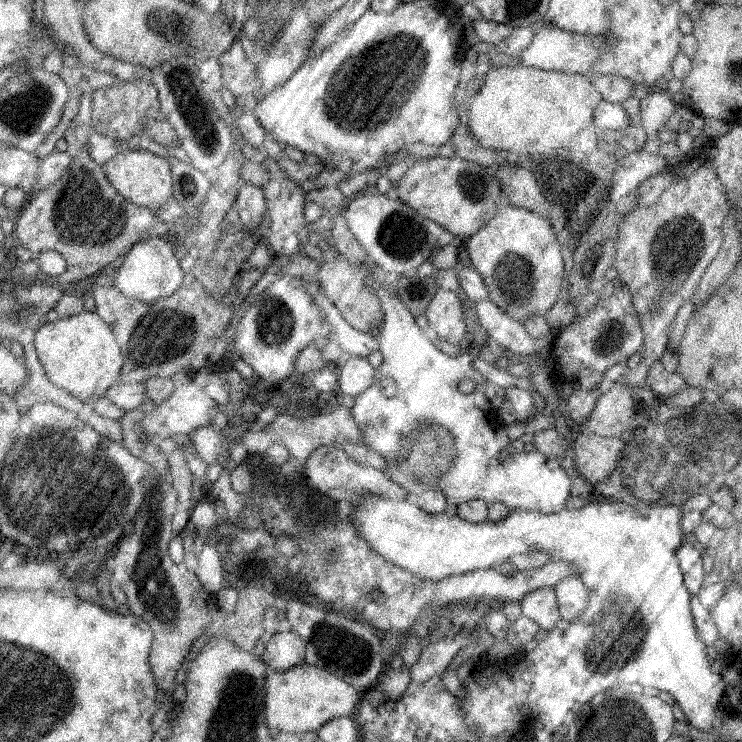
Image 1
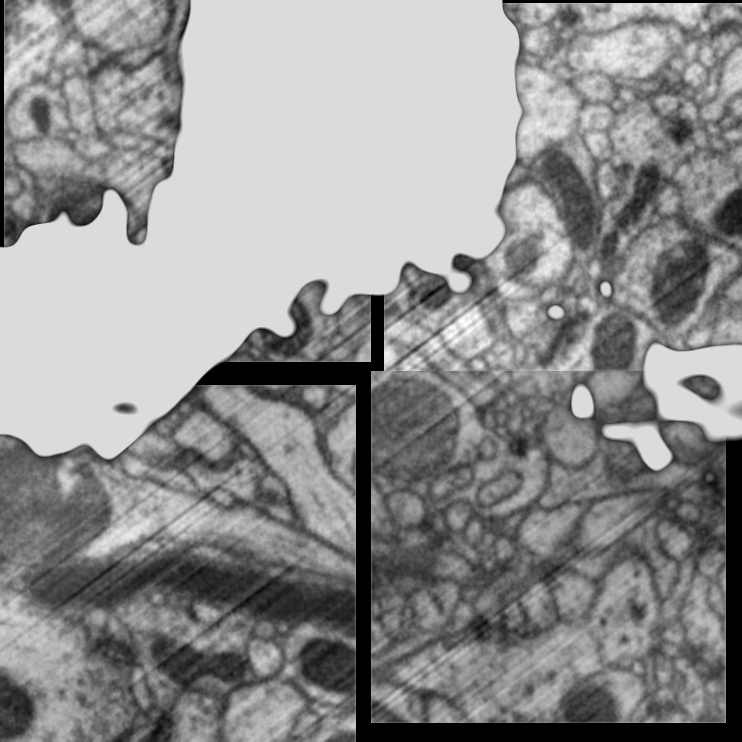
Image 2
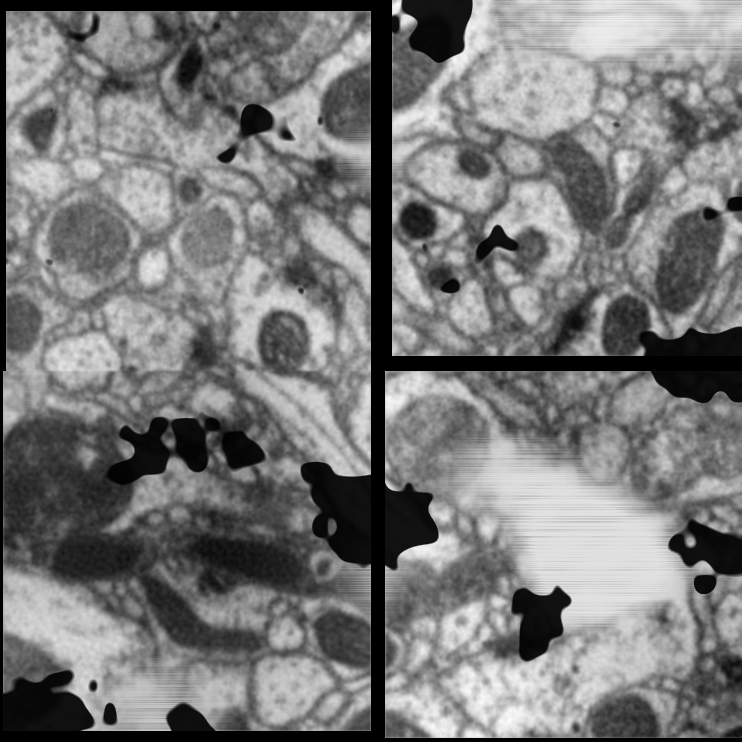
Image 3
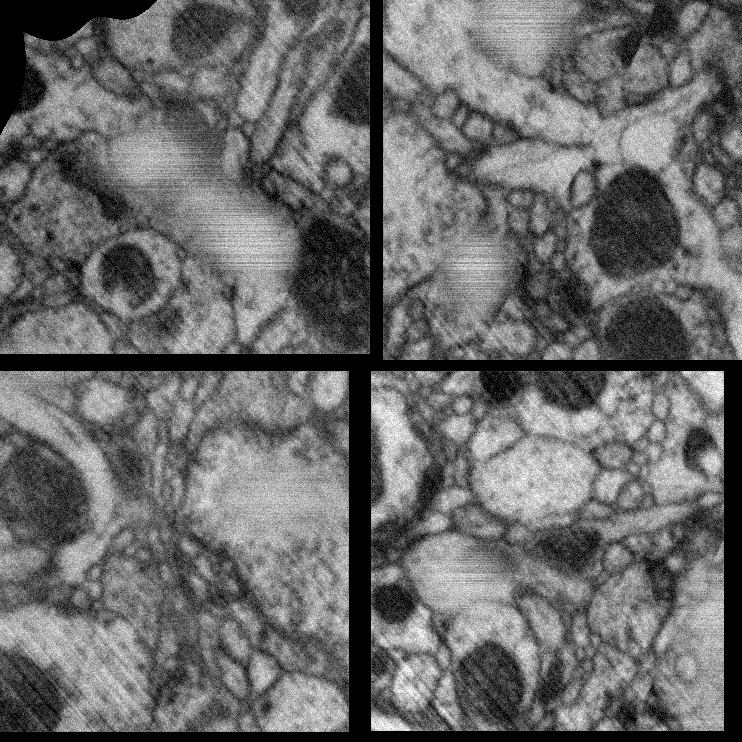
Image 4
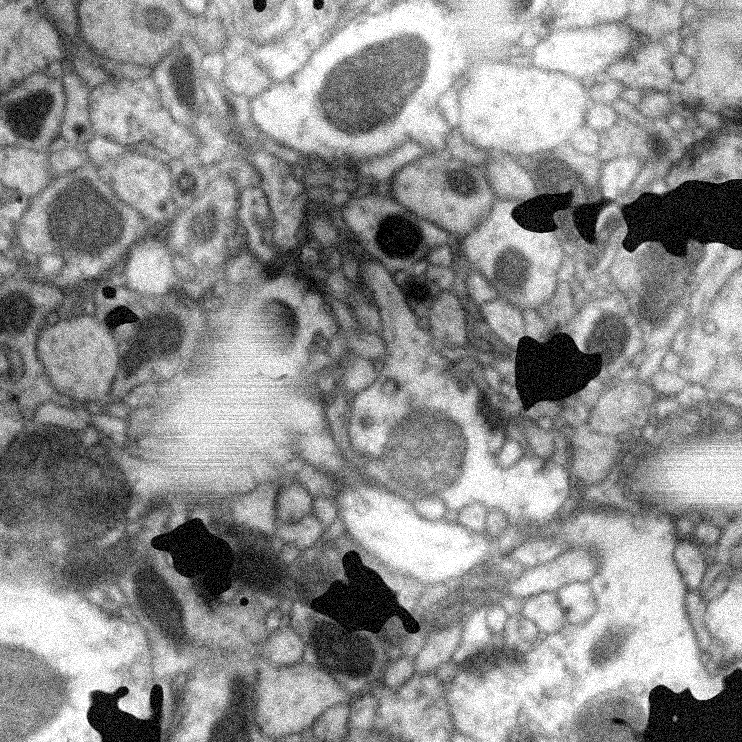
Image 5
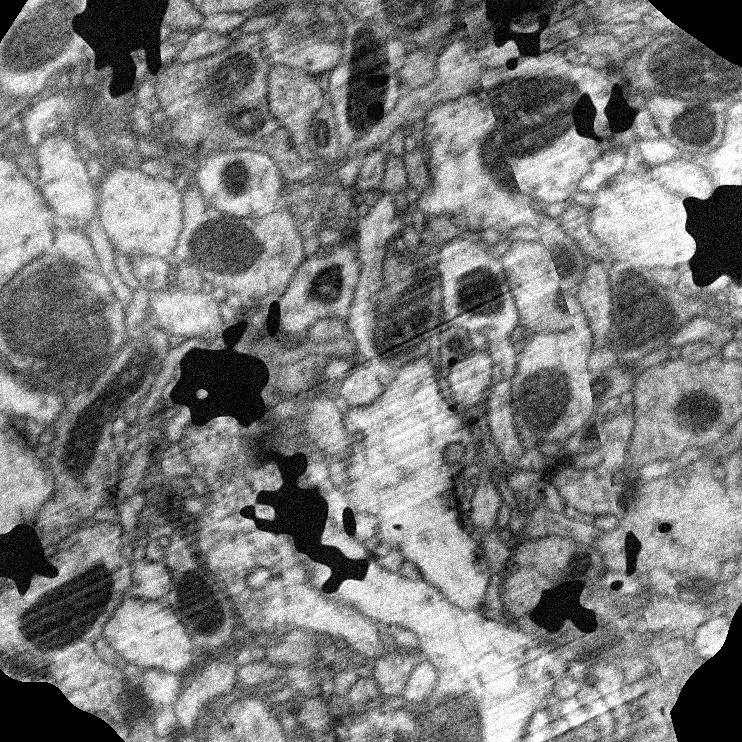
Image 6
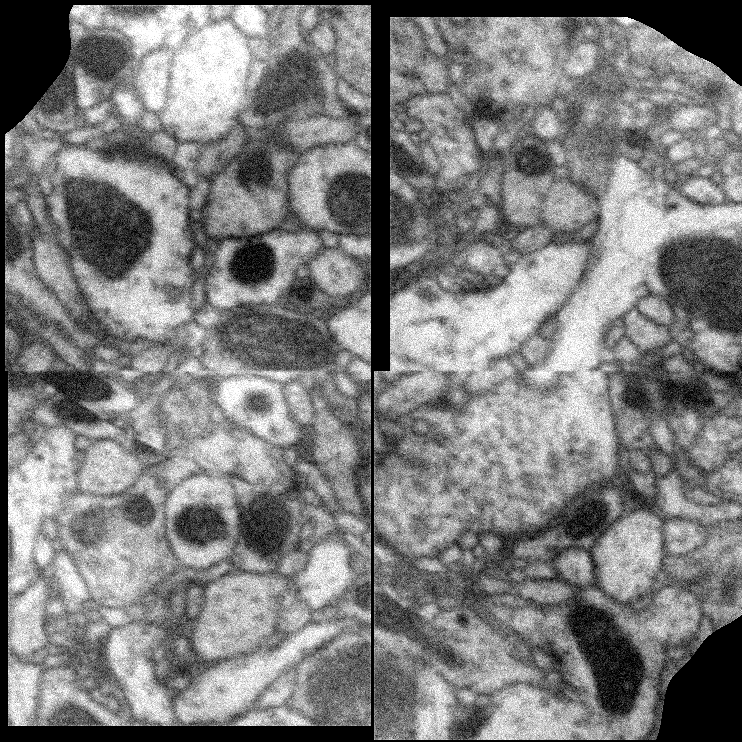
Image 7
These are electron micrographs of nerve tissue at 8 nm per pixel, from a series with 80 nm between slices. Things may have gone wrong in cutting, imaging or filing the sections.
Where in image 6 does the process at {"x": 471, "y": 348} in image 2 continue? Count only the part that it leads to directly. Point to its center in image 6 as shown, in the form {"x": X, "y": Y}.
{"x": 469, "y": 379}

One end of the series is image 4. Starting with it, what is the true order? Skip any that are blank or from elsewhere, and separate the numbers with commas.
4, 7, 6, 1, 5, 3, 2

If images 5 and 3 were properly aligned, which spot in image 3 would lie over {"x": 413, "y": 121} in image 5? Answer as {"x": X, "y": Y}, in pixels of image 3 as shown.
{"x": 434, "y": 106}

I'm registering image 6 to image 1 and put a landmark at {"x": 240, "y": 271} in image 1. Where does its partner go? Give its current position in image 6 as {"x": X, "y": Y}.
{"x": 320, "y": 234}

